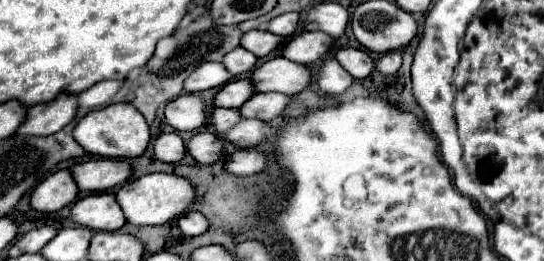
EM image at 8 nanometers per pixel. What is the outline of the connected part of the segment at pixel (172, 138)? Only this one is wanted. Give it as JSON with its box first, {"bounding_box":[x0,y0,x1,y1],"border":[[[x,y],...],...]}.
{"bounding_box":[155,132,185,162],"border":[[[169,132],[169,134],[161,134],[155,142],[155,156],[161,162],[179,162],[185,154],[185,142],[179,134]]]}

